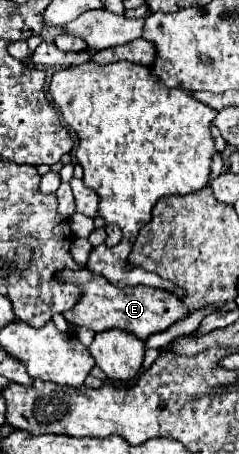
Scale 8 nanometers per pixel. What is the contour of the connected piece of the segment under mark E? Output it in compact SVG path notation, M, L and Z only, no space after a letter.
M87 268L77 270L77 272L63 270L61 274L57 274L57 278L63 282L75 282L83 290L81 300L67 312L65 320L75 324L75 326L85 326L93 332L121 328L121 330L135 334L141 340L147 340L151 334L163 332L171 324L175 324L177 320L189 316L189 310L185 310L185 304L173 292L167 292L167 290L149 288L149 286L117 288L107 278L101 278Z

